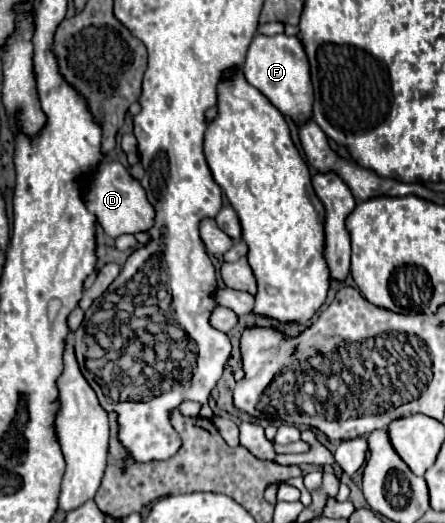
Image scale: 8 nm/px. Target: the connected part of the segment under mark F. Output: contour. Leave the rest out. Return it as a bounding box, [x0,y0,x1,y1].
[243,33,313,123]

